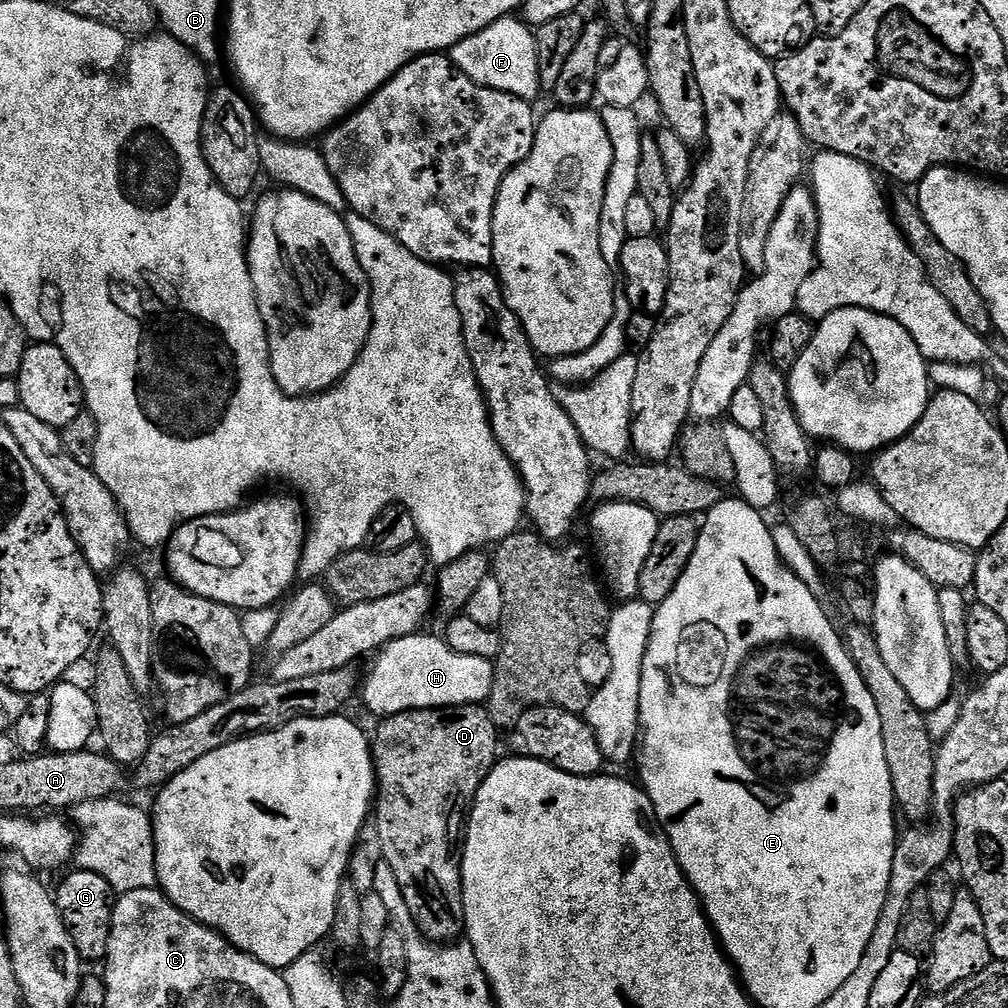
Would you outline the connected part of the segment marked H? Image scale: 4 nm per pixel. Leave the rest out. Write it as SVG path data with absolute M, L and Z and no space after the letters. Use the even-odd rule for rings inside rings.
M424 635L391 640L371 661L372 669L362 680L362 696L364 692L364 704L376 718L415 708L463 708L480 706L487 701L496 673L493 661L452 652L439 635Z

